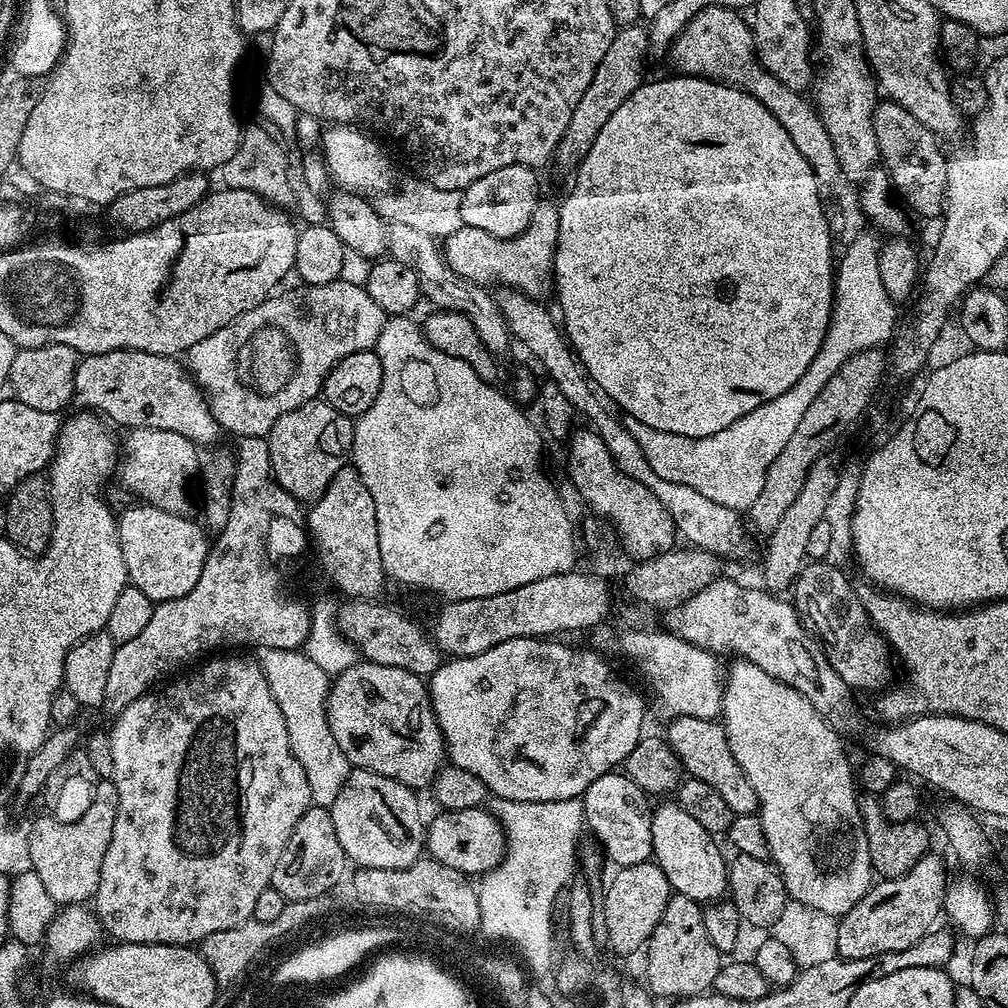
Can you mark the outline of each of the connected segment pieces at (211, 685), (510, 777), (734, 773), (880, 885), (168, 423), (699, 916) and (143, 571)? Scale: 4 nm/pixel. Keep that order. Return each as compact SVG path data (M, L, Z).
M236 654L221 655L224 656L221 660L205 659L193 676L184 676L181 680L166 685L161 692L149 690L115 713L116 721L113 722L108 736L113 754L113 772L110 779L116 786L118 806L114 818L114 834L110 838L106 858L102 858L102 874L94 897L94 911L100 918L100 927L107 935L109 932L113 936L113 941L126 944L196 946L210 934L230 930L231 927L251 920L258 894L262 894L262 890L266 890L273 883L276 867L280 864L288 839L304 812L313 805L310 782L306 782L306 774L298 758L294 758L290 750L286 722L282 718L278 702L274 702L274 694L266 682L263 668L255 659L243 660L240 656L232 655Z
M523 636L510 638L490 650L477 656L457 656L441 663L440 669L433 672L427 681L428 697L432 699L432 709L440 733L444 736L446 756L453 765L468 770L475 778L480 778L487 791L501 800L517 800L518 802L550 802L551 800L575 800L583 797L584 791L594 782L594 778L602 778L602 774L613 771L623 765L624 759L634 750L640 741L644 728L644 700L624 680L608 680L604 684L604 660L596 652L588 648L571 648L564 644L559 648L551 639Z
M677 716L666 731L668 745L674 750L674 754L680 759L685 773L693 780L706 782L706 786L714 786L722 798L726 798L726 806L737 816L750 815L757 811L754 786L746 778L746 774L738 766L734 754L728 745L728 739L724 733L723 723L703 720L702 718L690 718L689 716Z
M935 854L923 856L906 874L889 880L881 879L873 883L872 888L858 903L853 906L844 916L839 917L837 926L838 942L836 955L842 960L853 960L854 958L870 958L874 954L886 954L906 950L906 946L914 946L928 932L937 927L936 919L944 912L944 895L950 887L950 875L944 860Z
M129 348L84 356L76 367L75 399L78 404L80 400L81 409L91 410L107 418L113 425L121 424L124 430L133 428L170 430L185 435L197 446L212 444L222 435L220 423L212 419L212 412L208 409L208 401L205 400L200 385L192 379L185 365L175 356L146 354Z
M675 894L670 896L661 921L647 940L647 950L648 965L645 966L644 972L648 975L646 987L653 997L703 996L712 988L714 978L718 978L722 954L714 946L714 942L710 942L710 934L706 934L704 908L697 901L685 896Z
M145 502L140 506L141 508L139 506L125 508L118 516L122 558L126 562L131 587L142 590L142 594L146 594L146 598L150 598L153 602L177 600L190 594L190 590L194 590L194 586L202 574L204 563L208 557L210 540L204 537L205 529L199 523L196 525L187 515L176 516L174 513L168 513L162 508L155 508Z

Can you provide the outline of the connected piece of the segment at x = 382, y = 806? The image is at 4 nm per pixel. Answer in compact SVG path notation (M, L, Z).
M365 768L349 771L348 780L342 790L338 790L338 798L334 798L330 809L336 837L345 857L362 868L409 868L414 861L421 859L426 852L426 824L420 821L420 804L416 796L413 789L394 778L386 778Z

